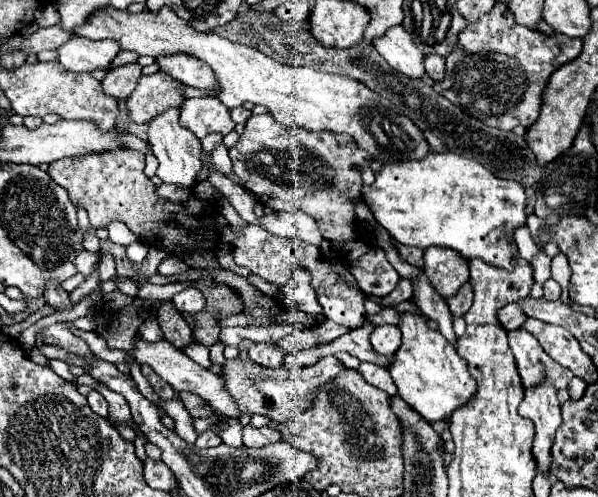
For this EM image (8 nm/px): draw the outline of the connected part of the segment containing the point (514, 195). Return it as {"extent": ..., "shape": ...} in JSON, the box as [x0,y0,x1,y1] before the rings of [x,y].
{"extent":[360,152,526,270],"shape":[[[428,152],[422,160],[384,164],[382,170],[376,172],[376,180],[370,186],[362,186],[360,196],[372,210],[378,224],[384,226],[388,234],[400,244],[418,246],[422,250],[428,246],[452,248],[466,260],[480,258],[492,266],[512,270],[512,256],[518,254],[518,248],[508,240],[508,236],[526,222],[526,194],[518,182],[496,178],[480,162],[452,152]]]}

